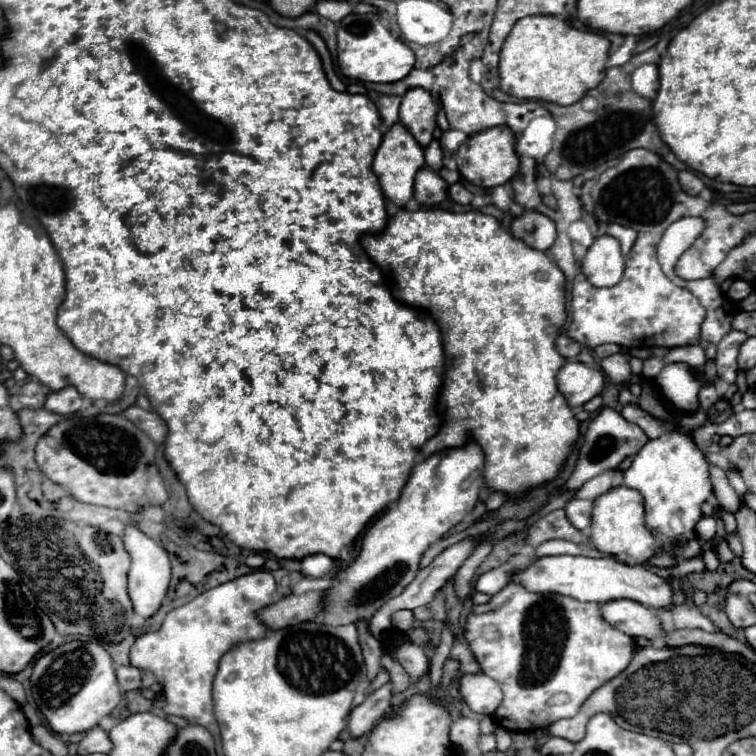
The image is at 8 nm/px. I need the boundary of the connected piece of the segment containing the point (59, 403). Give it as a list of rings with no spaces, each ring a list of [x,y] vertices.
[[[72,386],[68,388],[62,388],[58,392],[52,392],[44,404],[44,408],[48,412],[54,412],[54,414],[74,414],[82,408],[82,396],[78,394],[78,390],[74,390]]]

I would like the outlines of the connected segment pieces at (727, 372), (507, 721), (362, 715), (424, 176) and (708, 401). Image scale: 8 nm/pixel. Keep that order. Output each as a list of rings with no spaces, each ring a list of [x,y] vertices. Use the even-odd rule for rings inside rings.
[[[730,330],[720,342],[718,342],[718,352],[714,358],[718,380],[724,380],[728,384],[734,384],[736,372],[738,372],[738,348],[748,336],[738,330]]]
[[[512,582],[498,592],[492,602],[504,604],[486,614],[470,614],[466,624],[466,640],[482,672],[494,678],[504,692],[502,706],[496,710],[494,718],[506,730],[546,730],[556,720],[578,714],[580,706],[596,688],[618,676],[630,664],[636,650],[634,638],[604,622],[596,602],[580,602],[562,594],[532,594]]]
[[[384,684],[382,688],[378,688],[376,692],[372,692],[370,696],[366,696],[366,700],[356,706],[350,714],[350,722],[348,722],[348,730],[354,738],[364,736],[366,732],[372,730],[372,726],[376,724],[376,720],[384,714],[390,698],[392,698],[392,686]]]
[[[420,170],[414,182],[414,198],[422,204],[422,206],[434,206],[440,204],[446,196],[446,184],[444,180],[440,180],[436,174],[432,174],[430,170]]]
[[[706,384],[706,386],[700,390],[700,396],[698,396],[700,406],[702,406],[704,410],[708,410],[708,408],[718,400],[718,398],[720,398],[720,396],[718,396],[718,392],[716,392],[714,384]]]

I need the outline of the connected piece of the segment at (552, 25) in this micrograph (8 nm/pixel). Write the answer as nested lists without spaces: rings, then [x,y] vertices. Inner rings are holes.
[[[556,16],[520,18],[500,50],[500,90],[524,100],[570,106],[604,80],[608,50],[606,36],[568,28]]]

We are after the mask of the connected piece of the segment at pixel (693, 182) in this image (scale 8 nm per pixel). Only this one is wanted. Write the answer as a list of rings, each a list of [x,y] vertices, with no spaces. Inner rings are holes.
[[[682,170],[682,172],[678,172],[678,182],[680,182],[682,190],[686,190],[686,192],[692,194],[692,196],[696,196],[696,194],[704,188],[704,182],[702,182],[692,170]]]

